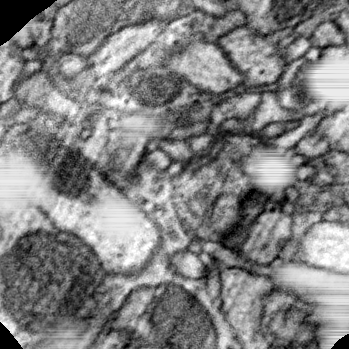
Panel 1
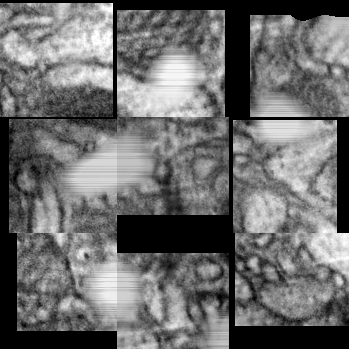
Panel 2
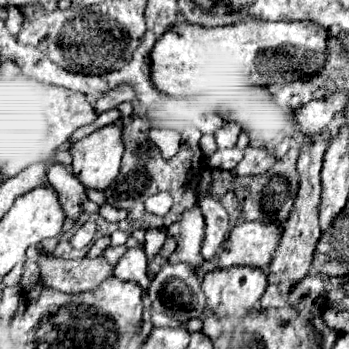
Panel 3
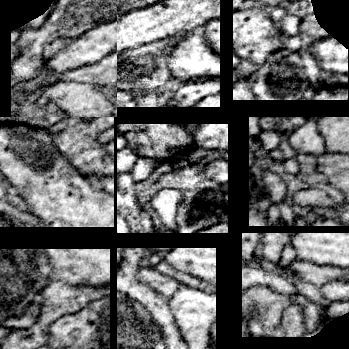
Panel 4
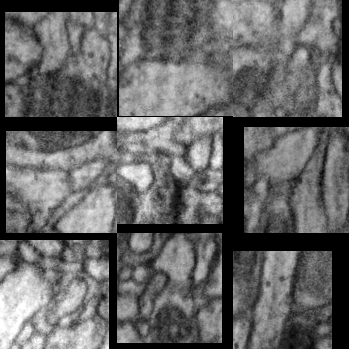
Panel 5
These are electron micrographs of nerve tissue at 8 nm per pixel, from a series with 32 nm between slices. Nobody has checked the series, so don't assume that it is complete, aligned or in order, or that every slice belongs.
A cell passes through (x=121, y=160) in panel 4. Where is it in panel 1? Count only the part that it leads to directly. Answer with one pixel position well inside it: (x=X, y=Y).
(x=158, y=157)

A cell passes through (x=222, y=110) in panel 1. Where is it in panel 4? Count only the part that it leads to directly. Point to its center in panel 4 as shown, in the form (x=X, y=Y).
(x=186, y=98)

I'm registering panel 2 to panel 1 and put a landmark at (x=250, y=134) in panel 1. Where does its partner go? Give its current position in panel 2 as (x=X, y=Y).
(x=184, y=291)

